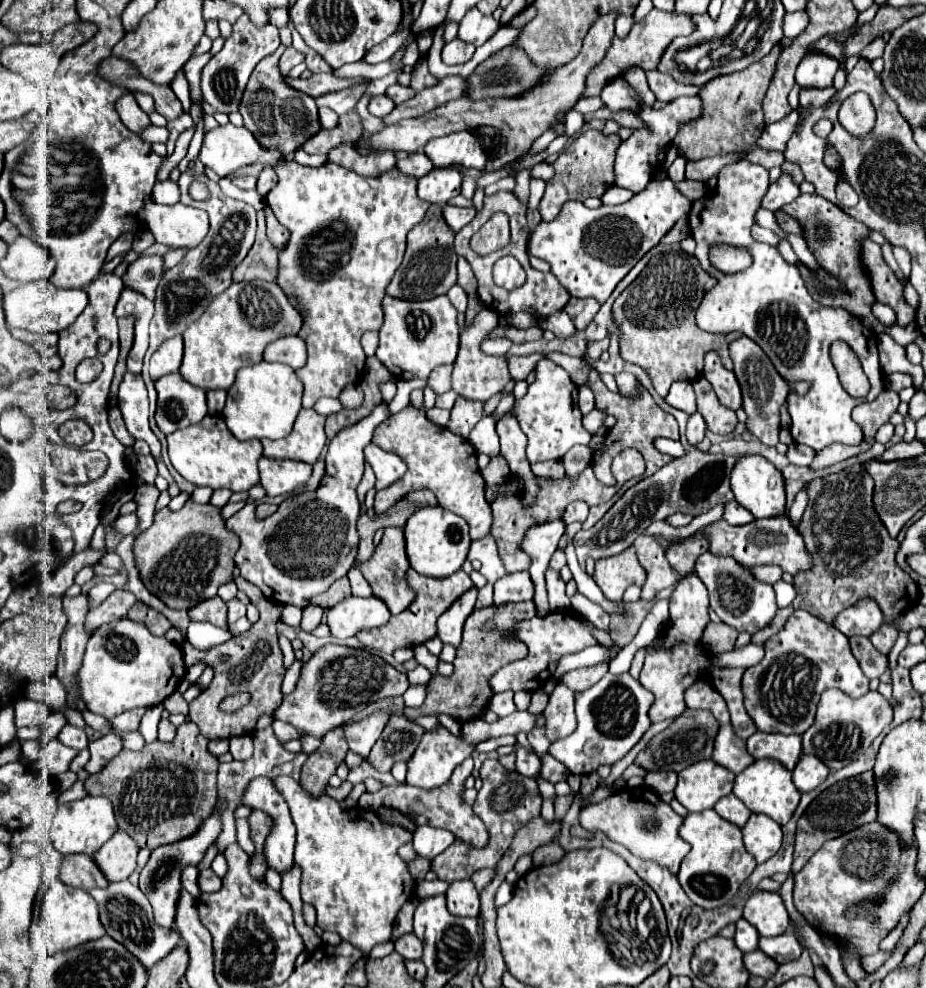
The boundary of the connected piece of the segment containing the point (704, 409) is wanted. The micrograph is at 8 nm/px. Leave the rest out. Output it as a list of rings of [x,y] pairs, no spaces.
[[[698,377],[692,385],[698,397],[698,411],[702,413],[708,429],[718,435],[730,435],[738,423],[736,413],[730,411],[728,407],[722,407],[706,377]]]

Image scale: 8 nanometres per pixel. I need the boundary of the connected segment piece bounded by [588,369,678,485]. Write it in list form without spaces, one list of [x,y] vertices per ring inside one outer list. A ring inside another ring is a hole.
[[[592,369],[590,375],[588,375],[588,387],[592,389],[592,393],[594,393],[594,397],[596,397],[596,409],[602,409],[602,411],[606,411],[608,415],[614,415],[614,417],[616,417],[616,425],[614,425],[614,427],[608,431],[608,435],[606,435],[606,451],[604,451],[600,457],[596,457],[596,459],[592,461],[594,474],[601,482],[606,485],[615,484],[614,476],[610,473],[610,463],[612,463],[612,459],[614,459],[622,449],[626,449],[626,447],[634,447],[634,449],[638,449],[638,451],[642,453],[642,457],[646,457],[646,473],[644,473],[644,477],[652,475],[654,471],[658,471],[664,463],[668,463],[668,461],[672,459],[670,455],[658,453],[658,451],[654,449],[652,441],[654,441],[654,437],[678,439],[678,423],[676,423],[676,419],[674,419],[670,413],[662,411],[662,409],[656,405],[656,401],[654,401],[652,395],[648,393],[648,389],[644,389],[644,387],[640,385],[640,395],[638,395],[638,397],[622,397],[622,395],[618,395],[618,393],[608,391],[608,387],[602,383],[600,373],[598,373],[596,369]]]

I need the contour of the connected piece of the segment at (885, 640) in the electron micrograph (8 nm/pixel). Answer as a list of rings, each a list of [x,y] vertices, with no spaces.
[[[886,623],[886,625],[882,625],[882,629],[873,633],[869,639],[880,653],[888,655],[890,649],[894,647],[894,641],[898,639],[898,631]]]

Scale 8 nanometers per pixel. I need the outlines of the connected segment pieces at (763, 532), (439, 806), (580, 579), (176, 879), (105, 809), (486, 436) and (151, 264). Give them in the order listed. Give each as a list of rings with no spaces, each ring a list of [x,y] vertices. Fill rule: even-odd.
[[[786,515],[778,519],[758,519],[742,527],[734,527],[724,519],[718,519],[702,527],[702,533],[708,539],[710,553],[734,557],[738,563],[742,563],[742,567],[746,567],[746,571],[752,571],[758,565],[778,565],[792,575],[796,575],[800,569],[810,569],[810,555],[804,549],[804,541]]]
[[[464,759],[456,769],[454,775],[450,777],[450,781],[440,787],[440,789],[418,789],[412,785],[396,785],[396,787],[382,787],[378,793],[364,793],[358,801],[358,805],[362,809],[372,809],[376,811],[380,805],[388,805],[392,809],[398,809],[400,813],[412,811],[416,813],[416,825],[430,825],[430,827],[442,827],[452,831],[456,837],[460,837],[462,841],[474,845],[474,847],[484,847],[488,841],[488,831],[484,827],[484,823],[478,819],[478,815],[474,815],[472,807],[466,803],[448,803],[448,799],[460,799],[460,793],[464,789],[464,781],[466,777],[470,777],[474,771],[474,761],[472,759]]]
[[[568,539],[568,545],[566,545],[566,559],[568,559],[568,567],[570,567],[570,571],[572,571],[572,575],[574,575],[574,581],[578,583],[578,591],[580,593],[584,593],[588,599],[592,599],[594,603],[598,603],[604,611],[608,611],[608,613],[620,613],[622,611],[622,607],[618,605],[618,603],[610,603],[610,601],[606,601],[606,597],[602,595],[602,591],[600,591],[600,587],[594,583],[594,579],[590,579],[582,569],[580,569],[580,565],[578,565],[578,559],[576,559],[576,553],[574,553],[574,541],[572,539]]]
[[[214,811],[204,825],[200,827],[200,831],[188,839],[182,839],[180,843],[170,843],[170,845],[162,845],[158,849],[152,851],[146,867],[140,871],[140,889],[142,893],[148,897],[148,901],[152,903],[154,909],[154,921],[160,927],[172,927],[174,925],[174,915],[176,915],[176,901],[180,895],[180,873],[186,865],[198,865],[206,853],[206,849],[216,841],[220,833],[220,815],[218,811]]]
[[[88,795],[80,801],[72,801],[58,807],[58,813],[50,827],[50,839],[62,855],[76,855],[76,853],[94,855],[116,833],[116,829],[118,825],[110,799]]]
[[[496,415],[482,417],[480,423],[472,429],[468,441],[474,445],[476,453],[486,453],[486,455],[498,455],[500,453],[498,433],[494,431],[498,421],[500,421],[500,417],[496,417]]]
[[[148,255],[138,257],[134,263],[128,265],[128,271],[122,277],[122,281],[126,287],[140,291],[148,299],[154,299],[162,275],[164,275],[164,259],[160,255]]]

